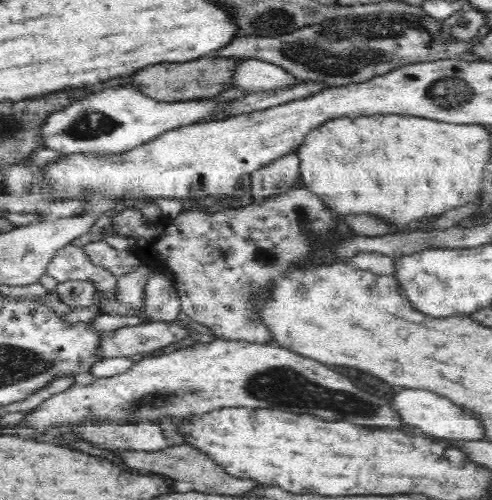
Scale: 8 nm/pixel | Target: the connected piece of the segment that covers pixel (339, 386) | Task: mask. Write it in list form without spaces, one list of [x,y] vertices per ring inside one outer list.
[[[217,338],[210,344],[196,344],[186,350],[180,349],[159,357],[142,358],[135,365],[117,377],[98,378],[96,382],[89,385],[73,383],[66,391],[52,395],[45,399],[42,406],[34,409],[31,415],[23,420],[24,425],[20,427],[34,427],[44,431],[52,427],[66,427],[79,421],[98,417],[99,420],[110,420],[112,422],[136,423],[140,420],[151,422],[158,421],[161,417],[182,419],[184,416],[202,415],[212,412],[214,409],[226,407],[250,407],[271,408],[292,411],[298,415],[316,415],[324,421],[348,421],[354,425],[364,427],[378,427],[384,430],[406,430],[413,432],[403,422],[399,410],[390,405],[388,397],[376,397],[362,389],[358,389],[348,377],[336,373],[334,369],[314,361],[306,359],[302,355],[296,355],[287,348],[275,342],[268,344],[248,343],[244,341],[230,341]]]

